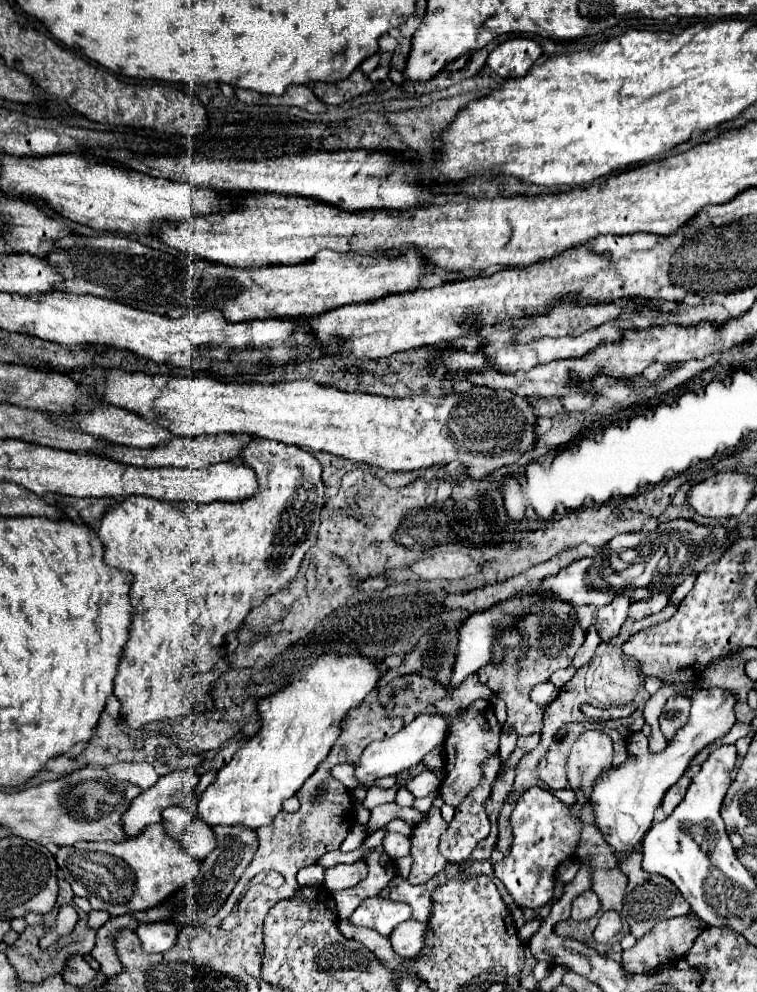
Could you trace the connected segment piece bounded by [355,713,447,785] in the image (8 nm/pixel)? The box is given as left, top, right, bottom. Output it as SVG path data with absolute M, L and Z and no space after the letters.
M439 713L433 715L419 715L409 725L405 725L399 733L385 741L373 741L361 755L359 763L355 763L355 775L361 783L373 785L375 779L397 775L409 767L415 767L421 763L421 759L435 747L443 745L443 739L447 737L447 719Z

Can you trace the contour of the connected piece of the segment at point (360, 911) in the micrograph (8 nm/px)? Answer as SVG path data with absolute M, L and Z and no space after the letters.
M375 897L375 899L363 901L351 915L351 921L355 925L375 929L383 937L389 937L395 925L399 925L401 921L407 921L409 917L411 917L411 907L403 903L395 903L391 899Z

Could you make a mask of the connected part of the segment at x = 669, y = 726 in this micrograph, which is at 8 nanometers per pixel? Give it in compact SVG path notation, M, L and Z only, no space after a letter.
M673 695L663 711L661 711L661 717L659 717L659 723L661 723L661 731L667 739L671 739L671 735L683 727L683 723L687 723L689 719L689 697L685 695Z

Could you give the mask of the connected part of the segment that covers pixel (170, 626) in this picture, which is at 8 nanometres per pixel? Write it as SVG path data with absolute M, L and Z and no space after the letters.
M253 437L249 445L243 447L241 457L237 459L237 463L245 463L247 467L251 467L257 475L259 481L259 489L257 493L253 493L251 497L243 499L243 501L213 501L207 505L199 505L193 501L173 501L173 503L165 503L165 501L155 501L151 497L125 497L121 501L117 501L117 505L111 505L103 519L101 519L101 527L99 527L99 537L105 543L105 561L121 571L129 571L133 575L133 585L131 585L131 607L135 611L131 627L129 627L129 639L123 647L123 655L121 655L121 663L119 663L119 671L115 675L115 697L121 701L121 715L127 721L129 727L139 729L143 723L151 723L157 719L177 719L177 717L185 717L191 711L207 711L213 707L213 699L209 695L211 691L211 683L227 669L225 663L225 655L223 655L223 641L225 635L229 631L237 631L239 625L243 623L245 615L251 609L251 601L257 595L273 595L275 591L283 589L289 581L293 581L295 573L299 571L301 559L303 555L309 551L311 545L315 545L317 539L317 529L319 529L319 511L325 503L325 489L323 489L323 481L321 481L321 463L307 451L301 449L297 445L285 445L285 443L277 443L277 441L267 441L267 439L257 439Z

